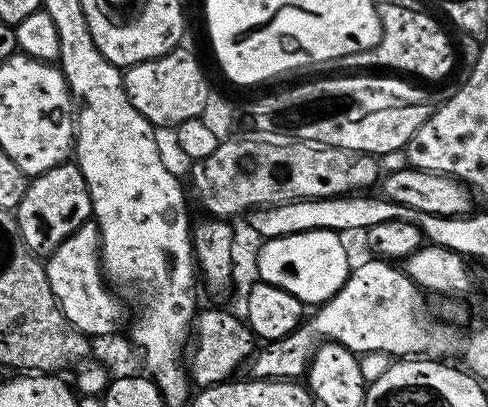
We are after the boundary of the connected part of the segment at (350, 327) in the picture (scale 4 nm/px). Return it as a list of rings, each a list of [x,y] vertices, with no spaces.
[[[384,258],[372,259],[358,268],[356,265],[345,285],[320,305],[307,323],[281,340],[272,341],[265,350],[260,349],[250,363],[250,373],[256,379],[302,377],[308,371],[315,339],[335,341],[358,354],[385,352],[392,358],[437,358],[442,355],[441,351],[451,351],[453,332],[448,328],[450,325],[433,320],[432,314],[425,309],[426,297],[417,283],[396,263]]]

